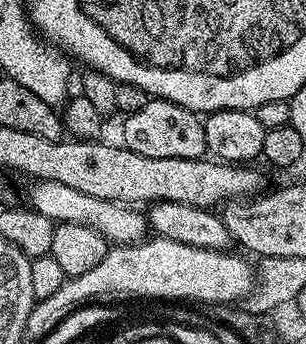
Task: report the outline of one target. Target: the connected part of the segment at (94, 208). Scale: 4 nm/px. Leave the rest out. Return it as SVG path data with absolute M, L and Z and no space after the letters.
M39 179L30 183L29 206L33 210L44 213L44 217L54 220L55 224L75 223L91 227L96 233L103 235L111 244L140 243L148 235L148 219L141 210L124 203L104 201L100 197L88 197L88 193L80 193L77 189L68 189L68 185L60 185L60 181Z

